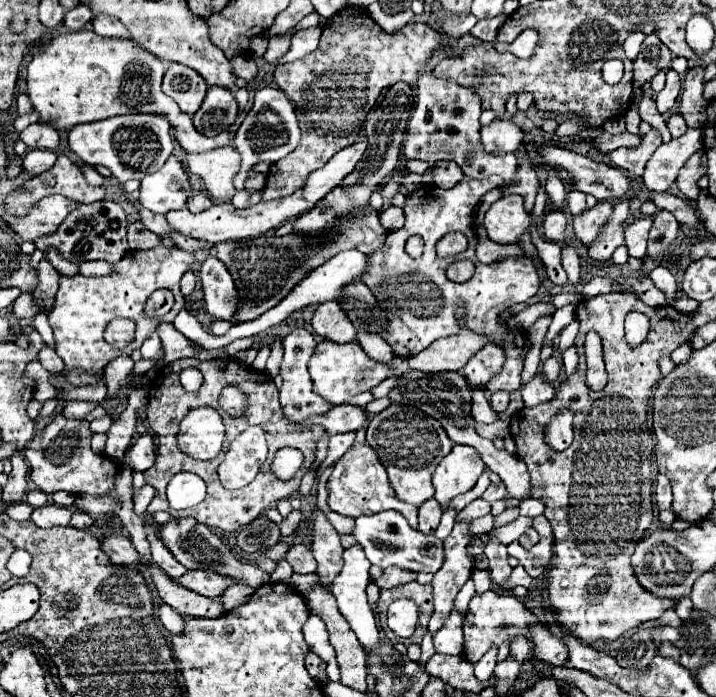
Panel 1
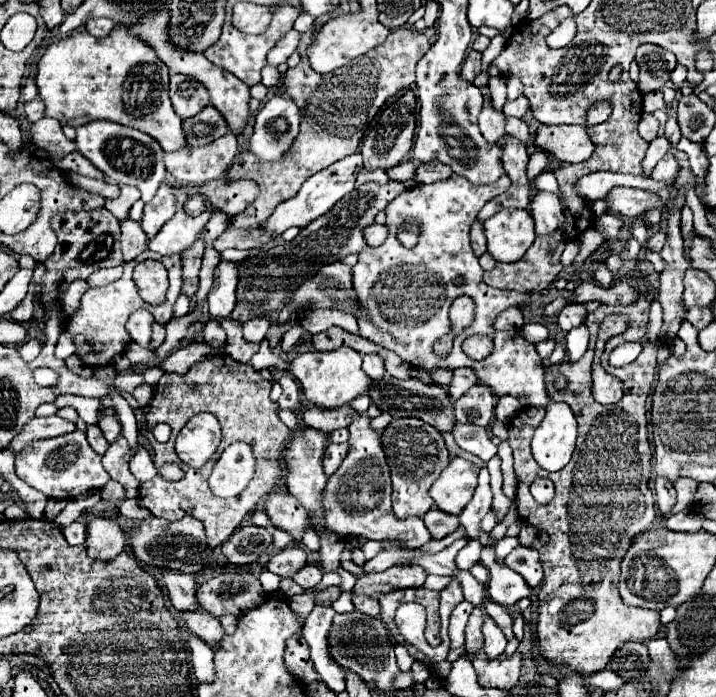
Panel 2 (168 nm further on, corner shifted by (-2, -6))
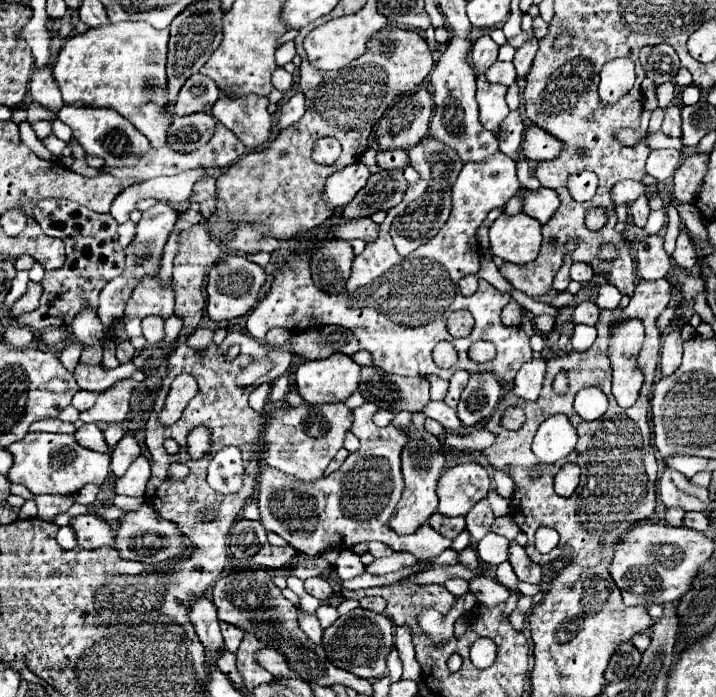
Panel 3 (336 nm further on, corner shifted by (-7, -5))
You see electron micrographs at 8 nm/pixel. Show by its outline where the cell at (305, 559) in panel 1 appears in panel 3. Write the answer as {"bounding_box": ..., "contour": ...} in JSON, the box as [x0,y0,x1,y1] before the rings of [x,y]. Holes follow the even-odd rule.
{"bounding_box":[305,577,333,601],"contour":[[[309,577],[309,579],[305,579],[305,591],[309,595],[317,597],[319,601],[325,601],[333,593],[327,577]]]}

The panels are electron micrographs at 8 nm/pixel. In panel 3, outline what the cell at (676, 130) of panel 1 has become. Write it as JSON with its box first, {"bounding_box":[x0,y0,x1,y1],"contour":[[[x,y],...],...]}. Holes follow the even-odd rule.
{"bounding_box":[661,105,681,137],"contour":[[[671,105],[665,109],[665,119],[663,119],[661,131],[667,137],[679,137],[681,135],[681,109],[677,105]]]}

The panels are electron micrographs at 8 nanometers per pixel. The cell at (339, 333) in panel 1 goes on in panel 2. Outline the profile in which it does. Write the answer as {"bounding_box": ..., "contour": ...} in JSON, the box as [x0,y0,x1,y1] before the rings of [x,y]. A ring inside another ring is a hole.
{"bounding_box":[312,328,382,354],"contour":[[[328,328],[326,332],[320,332],[316,336],[312,336],[312,346],[318,350],[318,352],[332,352],[340,346],[348,346],[348,348],[354,348],[356,352],[360,354],[380,354],[382,348],[372,344],[370,340],[358,336],[358,334],[350,334],[342,328]]]}

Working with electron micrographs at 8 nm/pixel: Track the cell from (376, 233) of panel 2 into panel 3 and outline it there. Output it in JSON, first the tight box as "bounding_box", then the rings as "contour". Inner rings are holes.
{"bounding_box":[329,219,379,243],"contour":[[[363,219],[363,221],[349,221],[347,225],[339,225],[339,227],[331,227],[329,233],[335,233],[335,237],[341,237],[345,241],[353,241],[353,239],[363,239],[365,243],[371,243],[379,237],[379,225],[371,219]]]}

